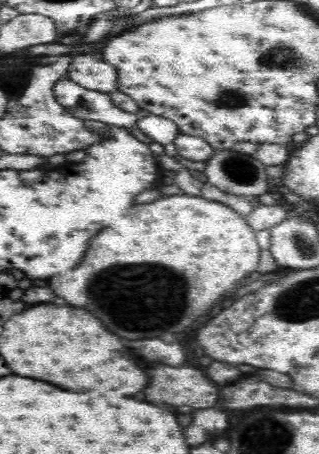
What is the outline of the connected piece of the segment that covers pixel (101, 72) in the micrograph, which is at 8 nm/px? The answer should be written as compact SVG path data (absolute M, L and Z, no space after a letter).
M81 54L73 58L69 78L89 90L117 92L117 70L91 54Z

